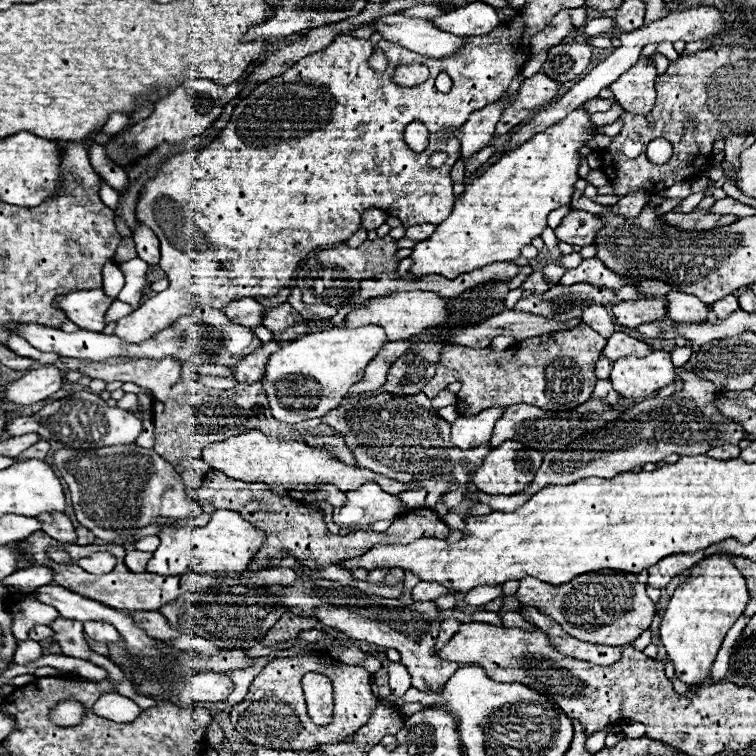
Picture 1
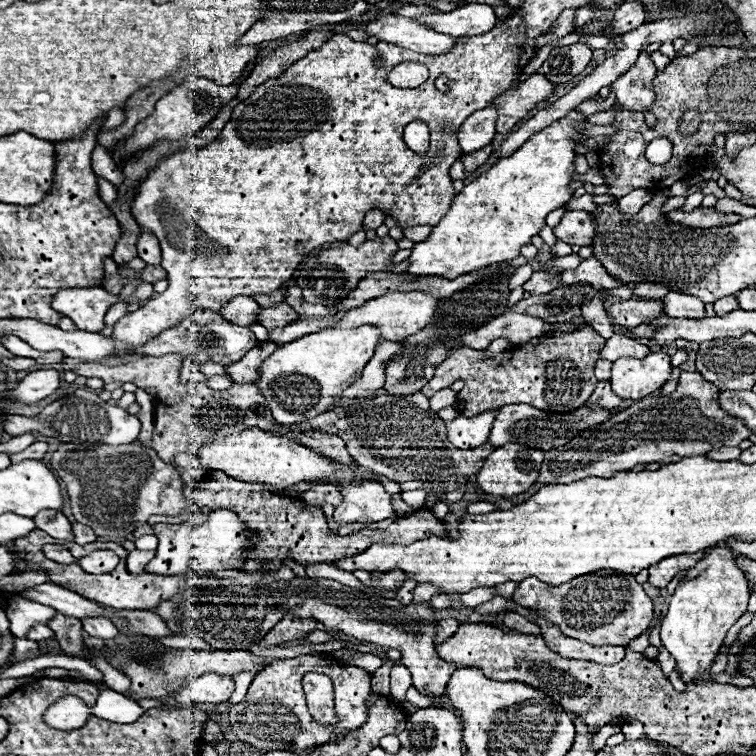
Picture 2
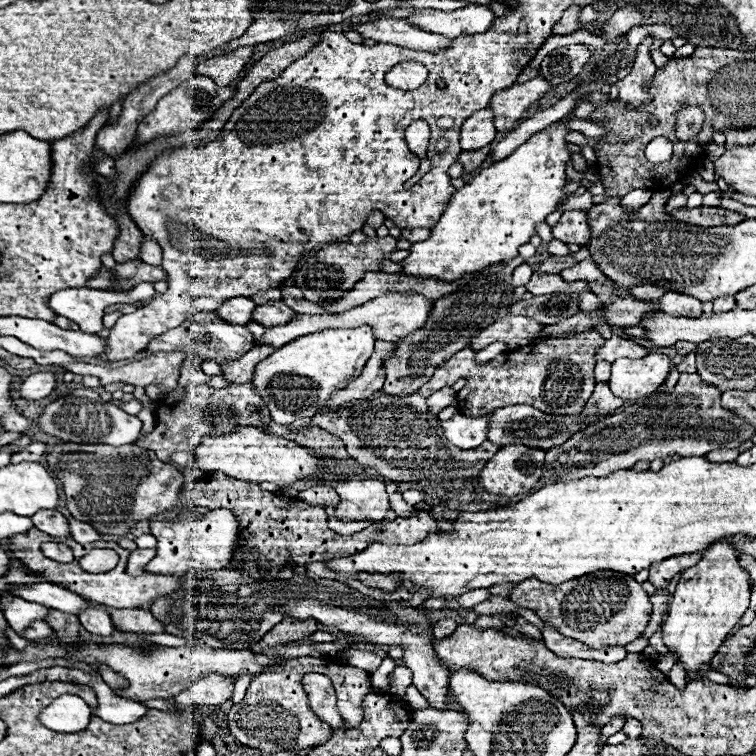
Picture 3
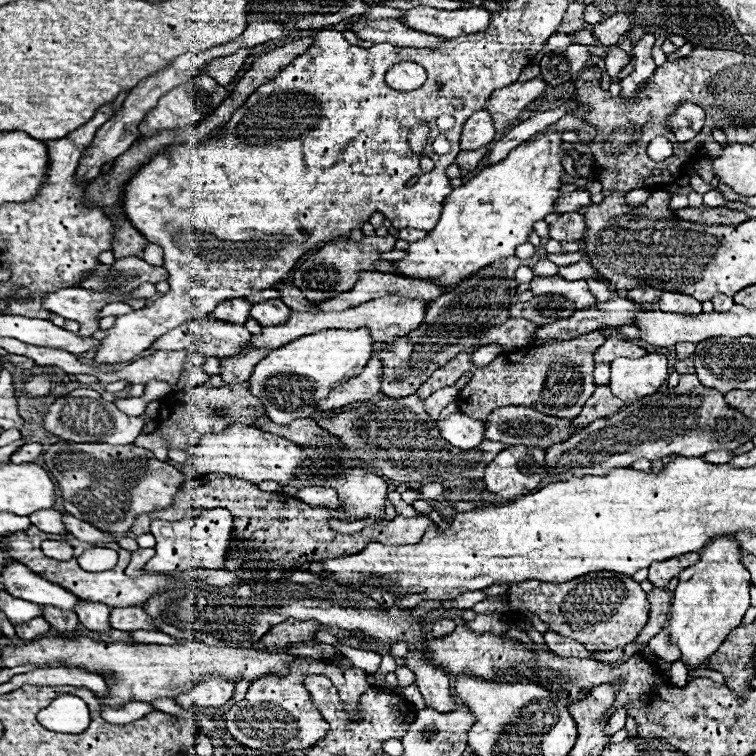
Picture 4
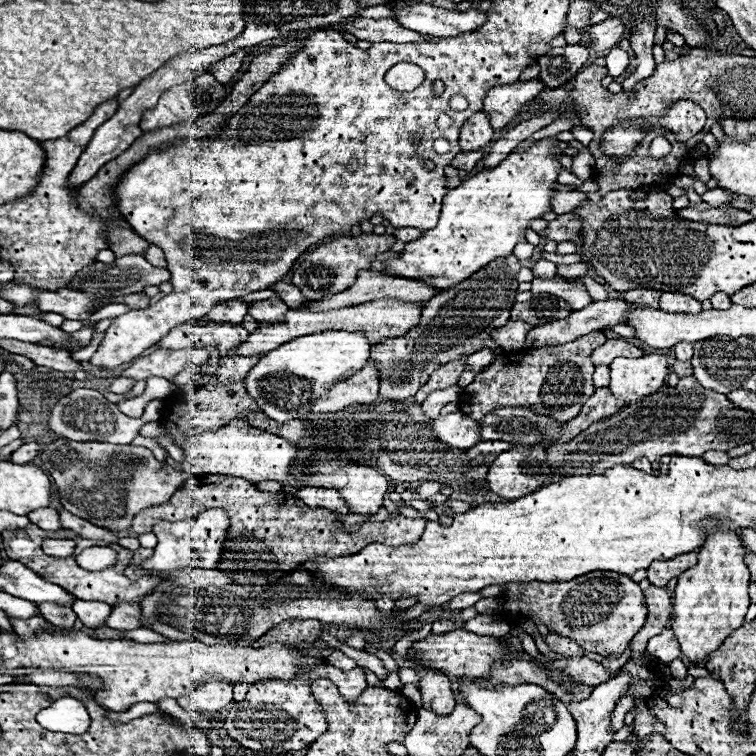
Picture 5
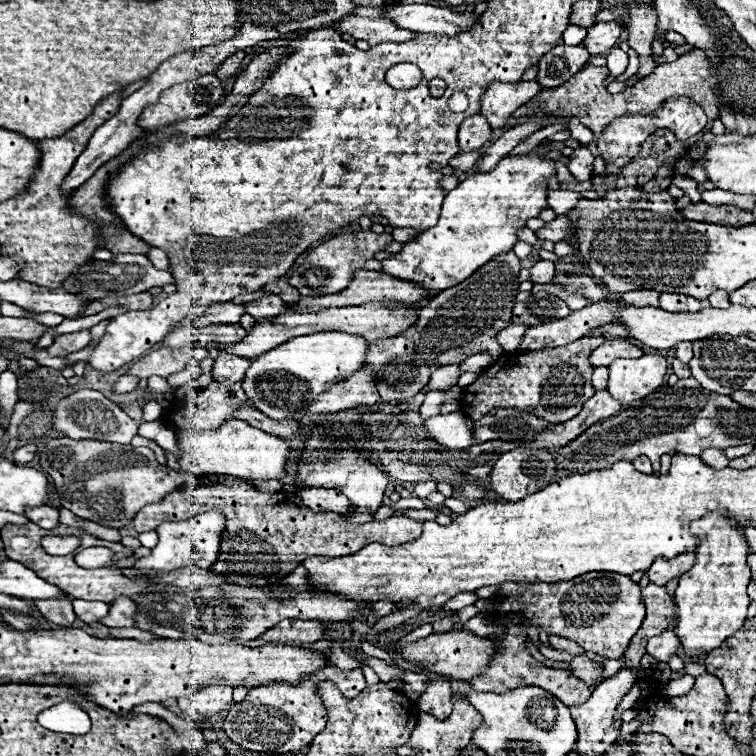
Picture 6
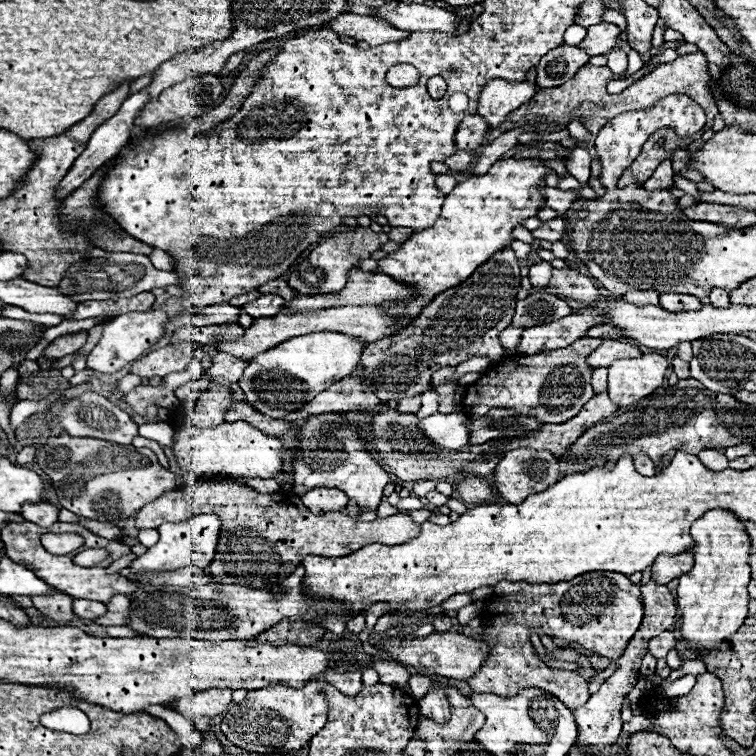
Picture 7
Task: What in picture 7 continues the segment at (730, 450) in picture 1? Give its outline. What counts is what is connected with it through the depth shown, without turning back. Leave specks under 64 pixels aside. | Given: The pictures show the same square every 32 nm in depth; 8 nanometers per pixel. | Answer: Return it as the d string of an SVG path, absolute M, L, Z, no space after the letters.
M714 448L704 449L697 454L697 457L707 468L712 468L716 472L728 468L728 460L720 450Z

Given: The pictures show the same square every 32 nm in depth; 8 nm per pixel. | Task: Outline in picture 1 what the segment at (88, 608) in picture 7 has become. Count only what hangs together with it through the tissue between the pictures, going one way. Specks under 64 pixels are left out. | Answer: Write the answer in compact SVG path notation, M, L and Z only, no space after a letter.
M86 622L84 624L84 632L98 642L104 644L118 644L120 642L120 634L116 632L116 628L112 628L110 624L102 624L102 622Z

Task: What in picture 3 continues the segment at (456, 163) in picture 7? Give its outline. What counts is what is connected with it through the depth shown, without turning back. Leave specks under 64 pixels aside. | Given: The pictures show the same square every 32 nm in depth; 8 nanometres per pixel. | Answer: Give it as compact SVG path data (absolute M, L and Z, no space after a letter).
M490 146L482 148L482 150L476 150L476 152L462 152L458 156L458 162L464 166L466 172L472 172L472 170L476 170L488 158L488 154L490 154Z

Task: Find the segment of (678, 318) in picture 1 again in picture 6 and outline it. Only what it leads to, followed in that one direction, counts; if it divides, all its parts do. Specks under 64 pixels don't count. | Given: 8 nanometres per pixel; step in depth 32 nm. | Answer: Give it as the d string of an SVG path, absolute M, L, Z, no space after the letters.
M664 292L664 294L660 294L660 308L668 310L668 312L698 312L698 310L702 310L702 304L700 304L700 300L686 296L686 294Z

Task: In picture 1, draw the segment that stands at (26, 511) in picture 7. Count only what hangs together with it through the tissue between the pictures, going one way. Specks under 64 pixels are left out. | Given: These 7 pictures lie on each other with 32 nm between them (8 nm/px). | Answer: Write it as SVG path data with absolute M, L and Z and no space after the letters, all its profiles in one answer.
M46 512L46 514L40 514L38 520L42 522L42 530L48 536L52 536L54 540L66 542L66 544L76 544L76 532L74 532L74 526L66 514Z

